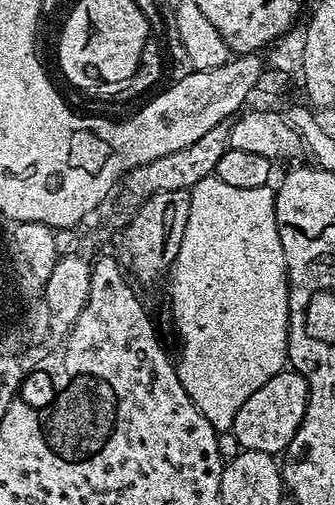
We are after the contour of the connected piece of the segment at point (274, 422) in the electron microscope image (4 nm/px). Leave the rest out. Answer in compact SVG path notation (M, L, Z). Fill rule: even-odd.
M284 368L273 380L261 384L245 404L241 404L241 412L237 412L237 420L233 427L233 435L240 442L243 450L265 452L282 455L289 440L297 432L307 407L307 381L295 370Z

